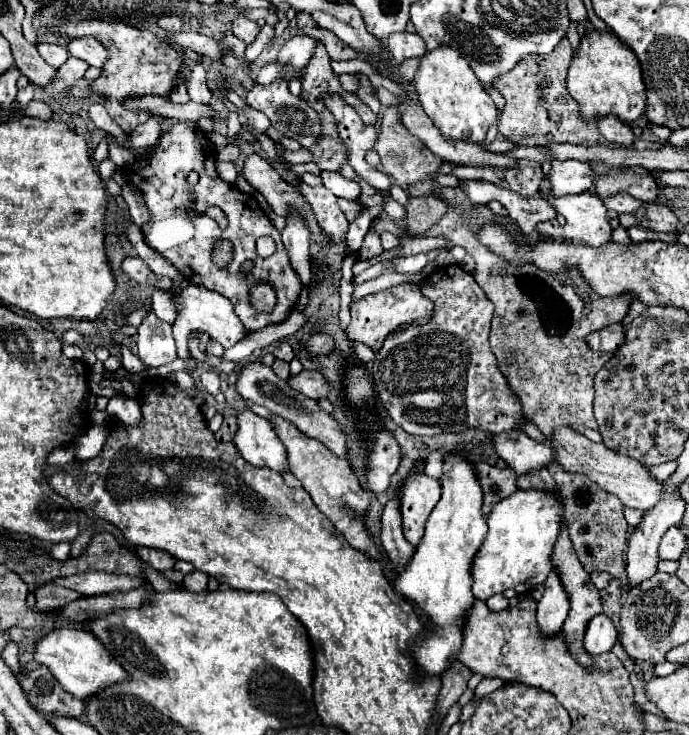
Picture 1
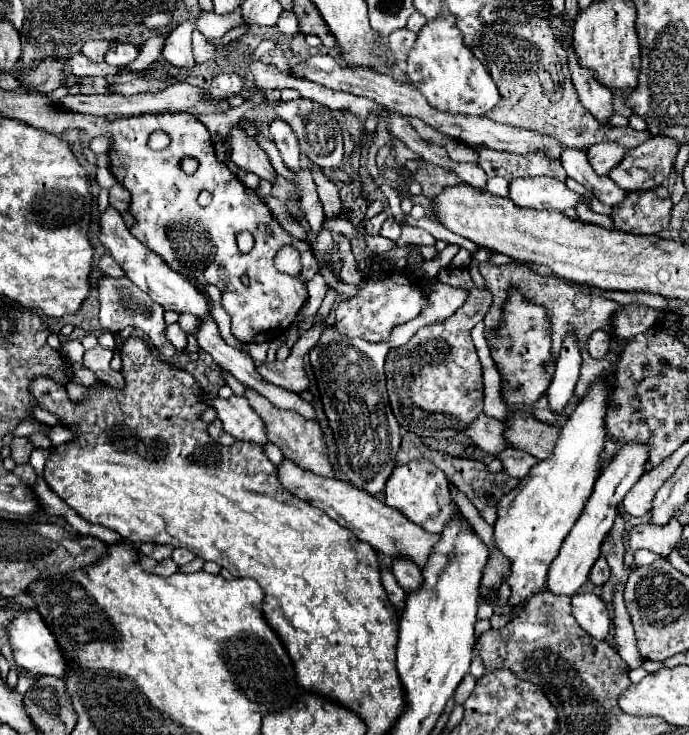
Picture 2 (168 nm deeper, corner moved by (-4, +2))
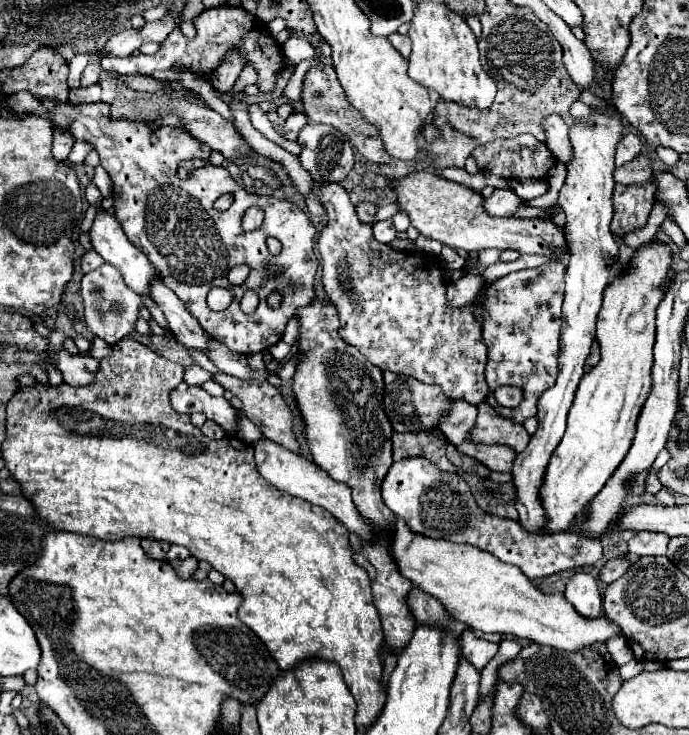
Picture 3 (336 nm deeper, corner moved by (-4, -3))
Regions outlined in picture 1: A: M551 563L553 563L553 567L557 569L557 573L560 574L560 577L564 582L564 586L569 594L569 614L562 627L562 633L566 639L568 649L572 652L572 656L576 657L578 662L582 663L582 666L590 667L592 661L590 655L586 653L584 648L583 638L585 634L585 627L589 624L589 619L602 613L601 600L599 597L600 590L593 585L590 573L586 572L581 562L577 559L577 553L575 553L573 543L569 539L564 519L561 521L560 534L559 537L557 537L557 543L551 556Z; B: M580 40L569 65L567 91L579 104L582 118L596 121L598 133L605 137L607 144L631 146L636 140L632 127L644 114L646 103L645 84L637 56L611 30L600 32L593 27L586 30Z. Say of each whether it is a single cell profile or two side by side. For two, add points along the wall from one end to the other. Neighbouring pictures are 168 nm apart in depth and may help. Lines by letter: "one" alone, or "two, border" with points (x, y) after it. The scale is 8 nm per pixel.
A: one
B: two, border (596, 121), (599, 116), (612, 113), (623, 121), (633, 124)

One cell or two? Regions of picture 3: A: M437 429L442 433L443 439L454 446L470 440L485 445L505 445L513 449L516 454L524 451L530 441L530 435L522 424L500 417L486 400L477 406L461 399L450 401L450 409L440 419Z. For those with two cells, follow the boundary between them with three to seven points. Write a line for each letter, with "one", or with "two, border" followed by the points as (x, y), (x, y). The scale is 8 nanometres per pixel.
A: two, border (477, 406), (476, 418), (468, 432), (469, 439)

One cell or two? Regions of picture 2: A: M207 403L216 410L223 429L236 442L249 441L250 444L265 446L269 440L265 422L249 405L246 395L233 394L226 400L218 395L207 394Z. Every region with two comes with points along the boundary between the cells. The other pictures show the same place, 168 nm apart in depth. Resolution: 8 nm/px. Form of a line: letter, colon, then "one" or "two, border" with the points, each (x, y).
A: one

